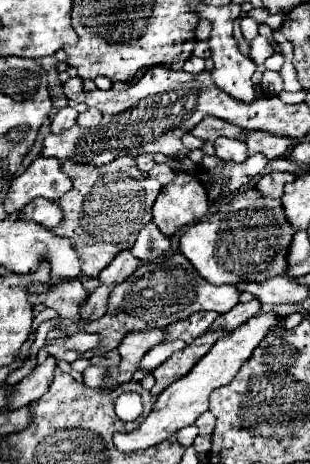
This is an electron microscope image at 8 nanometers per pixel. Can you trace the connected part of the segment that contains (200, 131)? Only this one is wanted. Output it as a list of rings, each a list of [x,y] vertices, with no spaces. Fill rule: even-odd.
[[[207,117],[203,119],[203,123],[199,123],[193,131],[191,131],[195,137],[201,137],[201,139],[207,139],[207,141],[215,141],[217,137],[225,135],[225,137],[235,137],[235,139],[241,139],[245,129],[239,129],[235,127],[233,123],[225,123],[217,117]]]

